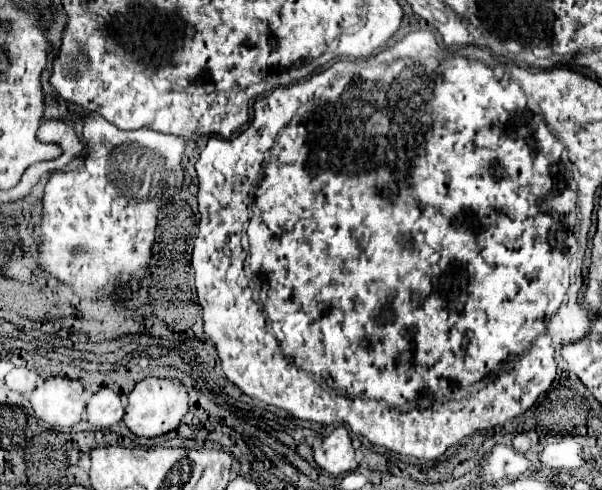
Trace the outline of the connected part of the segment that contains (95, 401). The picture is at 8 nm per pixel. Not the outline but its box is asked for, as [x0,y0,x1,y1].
[86,388,124,428]

